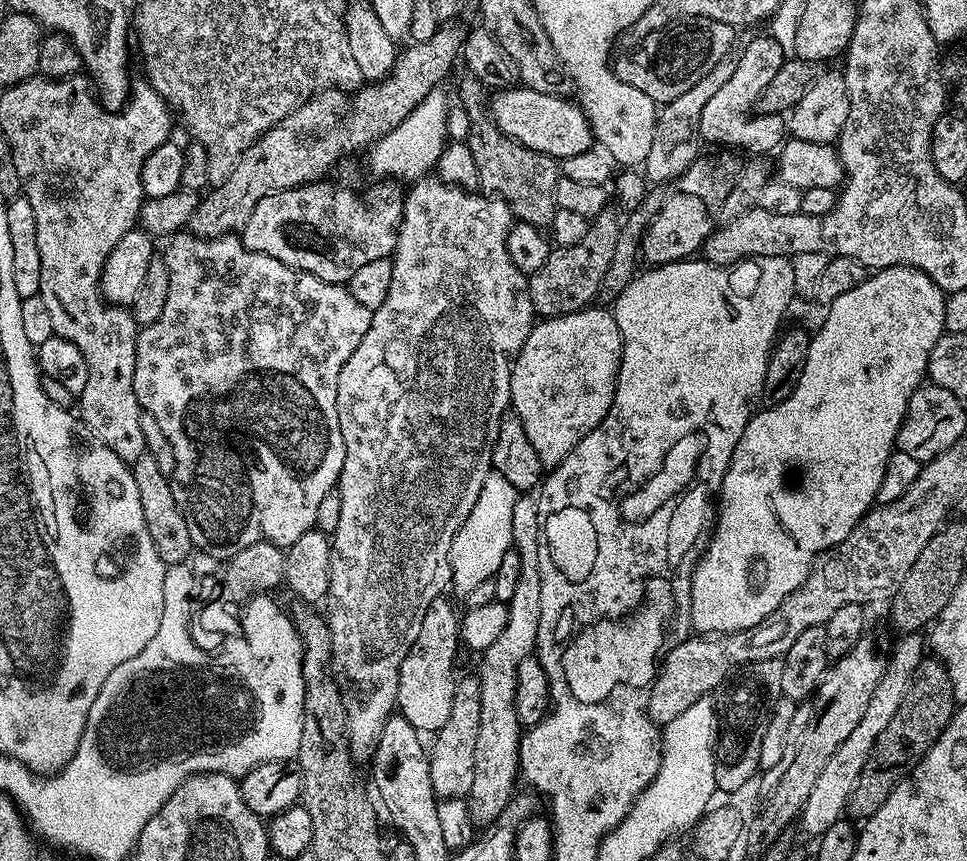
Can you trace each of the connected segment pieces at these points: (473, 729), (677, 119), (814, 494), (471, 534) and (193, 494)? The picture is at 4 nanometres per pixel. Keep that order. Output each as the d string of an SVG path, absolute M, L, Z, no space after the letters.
M461 675L455 683L450 718L435 733L436 741L430 744L428 752L430 782L437 797L440 798L467 797L470 786L474 786L474 746L478 743L478 722L482 722L480 682L475 675L464 677Z
M725 58L710 70L710 74L701 81L696 82L690 90L680 94L668 104L661 107L655 126L654 141L651 142L651 150L642 166L645 179L654 186L660 186L660 183L669 183L678 178L695 161L700 154L699 146L702 146L700 135L700 124L702 109L706 103L713 97L734 73L736 60Z
M904 264L902 266L894 266L893 268L882 268L873 271L868 277L863 280L858 286L854 286L854 290L850 290L847 294L842 294L842 298L834 298L832 304L827 305L826 312L828 317L820 324L820 329L814 332L814 335L808 341L808 357L806 358L806 370L802 370L802 378L798 378L798 386L794 386L794 390L790 394L790 398L786 398L782 402L773 404L771 406L764 406L753 415L751 422L746 426L746 430L742 430L742 438L738 438L738 446L734 450L734 454L730 458L730 466L728 473L724 475L724 481L718 493L718 511L714 516L714 528L716 524L716 537L708 544L708 553L701 558L700 561L695 561L694 571L691 573L692 578L692 614L690 617L691 623L696 623L701 633L704 634L723 634L725 632L744 632L750 626L758 626L758 622L762 622L762 618L766 618L770 614L774 614L774 610L778 610L778 606L782 606L782 602L790 594L794 594L794 590L798 590L798 586L802 586L802 582L806 582L806 578L810 574L812 564L820 553L825 552L826 549L834 547L836 544L842 543L844 539L849 536L858 526L858 522L864 517L868 511L876 504L876 495L878 488L882 486L882 476L886 474L886 466L888 460L892 457L893 451L896 448L896 435L904 421L904 415L908 409L910 398L914 394L914 390L918 390L920 385L925 383L928 374L928 363L930 362L930 354L934 350L934 346L940 340L941 336L945 335L946 329L944 327L944 301L946 293L940 289L935 282L932 281L928 275L917 268L907 268Z
M492 471L482 482L482 491L474 501L474 510L466 517L466 522L454 534L454 542L450 550L450 566L452 567L451 587L456 588L460 598L466 598L474 586L486 582L495 576L498 566L502 566L502 558L513 547L512 520L514 515L514 502L518 493L502 474Z
M181 230L171 237L167 244L168 249L163 249L162 255L166 262L166 270L170 270L170 290L166 293L166 306L162 306L162 314L158 314L158 318L154 322L143 325L137 331L136 361L134 362L134 394L140 399L141 409L154 414L154 418L158 422L158 426L162 426L162 431L165 432L166 438L170 438L170 446L174 446L174 462L176 465L170 479L172 489L174 490L174 498L186 518L186 527L190 530L192 543L199 551L201 548L206 555L217 556L220 562L226 562L234 554L238 554L238 550L246 550L246 546L254 546L263 540L267 544L279 544L281 546L298 542L298 538L302 538L302 534L306 534L310 529L316 527L318 506L322 503L322 498L326 498L326 494L333 492L340 479L340 471L344 461L344 443L342 442L342 430L338 426L338 374L342 374L342 366L346 366L350 354L354 354L354 350L358 350L358 342L362 342L362 338L366 338L366 330L370 330L373 309L362 306L362 302L356 301L354 294L350 294L350 290L345 285L322 282L322 278L286 266L282 262L278 262L278 258L270 258L270 254L251 252L244 244L243 239L236 234L219 236L213 240L204 240L201 236L192 235L191 231Z

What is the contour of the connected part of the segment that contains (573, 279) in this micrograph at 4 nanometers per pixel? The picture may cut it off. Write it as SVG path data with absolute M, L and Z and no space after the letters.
M601 214L591 221L584 237L578 242L574 242L574 246L553 247L552 253L546 258L546 263L528 276L532 311L537 317L565 316L566 314L581 312L582 309L589 307L595 301L592 300L595 296L601 295L602 278L606 278L606 270L610 270L610 262L614 258L614 250L618 246L621 229L618 220L616 224L615 218L608 215Z

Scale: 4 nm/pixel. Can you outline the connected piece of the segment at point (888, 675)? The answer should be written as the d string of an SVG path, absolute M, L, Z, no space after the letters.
M904 634L899 637L892 656L887 657L888 665L884 671L882 682L878 682L878 690L874 690L874 698L870 698L870 706L866 706L866 714L862 714L858 726L854 731L834 750L830 762L822 770L822 774L816 779L814 790L810 798L806 798L806 806L802 806L798 828L801 828L811 838L818 838L834 822L838 822L845 815L850 794L854 794L854 786L858 786L858 778L862 774L862 766L866 766L866 758L874 750L874 742L878 742L878 734L886 730L890 718L898 714L898 706L902 706L902 698L906 698L906 690L910 686L912 676L916 672L921 660L926 656L926 640L920 634Z

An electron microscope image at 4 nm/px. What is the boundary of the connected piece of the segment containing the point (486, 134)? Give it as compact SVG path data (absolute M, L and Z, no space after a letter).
M467 78L468 80L464 80L460 84L460 98L458 98L459 103L464 106L466 110L466 114L469 115L470 118L470 132L467 138L466 143L470 148L470 154L474 156L474 163L477 167L478 178L479 178L479 187L483 189L485 193L488 194L498 194L501 200L504 200L510 206L510 210L512 211L513 217L516 220L525 220L526 222L530 222L535 228L539 228L541 230L547 229L549 225L551 225L552 219L554 218L554 214L556 213L556 199L554 198L554 194L552 191L554 190L554 186L560 181L560 177L562 175L561 169L558 167L557 161L553 160L551 156L547 156L546 154L542 154L538 150L530 150L526 146L522 146L522 142L518 142L514 138L510 138L506 135L505 132L498 127L498 125L492 121L492 113L490 111L489 105L486 103L486 96L484 100L484 92L486 93L485 85L481 84L479 80L475 78Z

